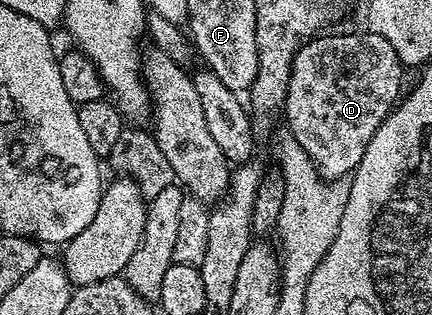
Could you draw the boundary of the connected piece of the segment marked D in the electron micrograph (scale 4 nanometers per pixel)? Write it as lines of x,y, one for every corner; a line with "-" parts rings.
347,32
344,36
320,34
302,44
291,63
287,97
283,99
282,115
287,115
290,139
296,140
324,178
345,178
354,173
361,162
373,134
383,124
400,99
404,65
400,64
393,46
376,32

